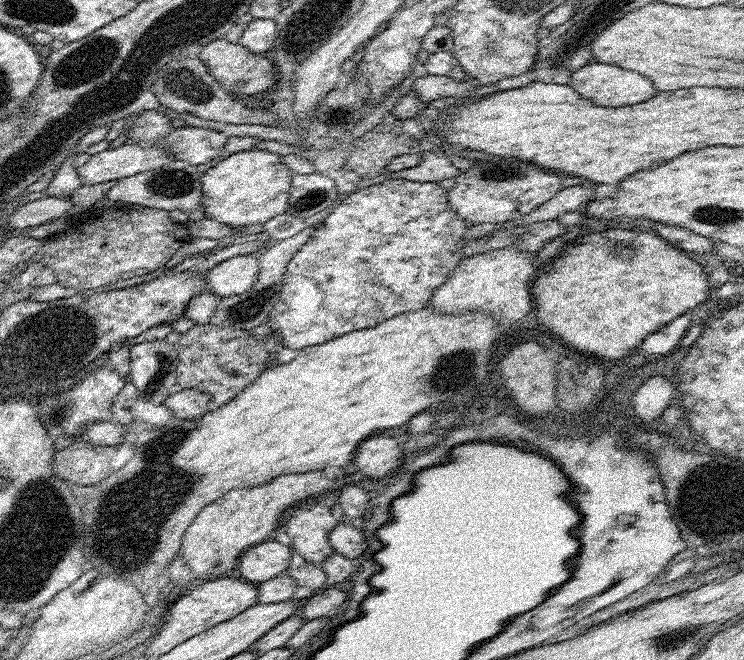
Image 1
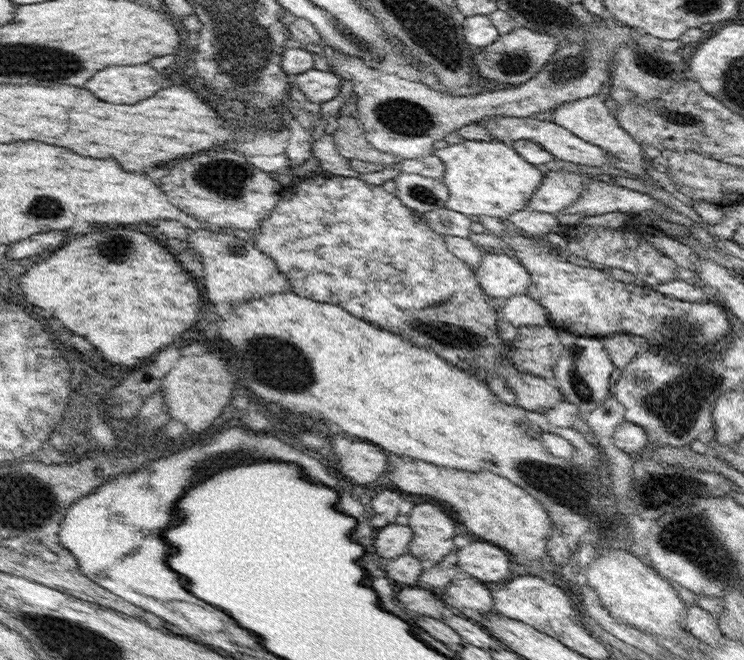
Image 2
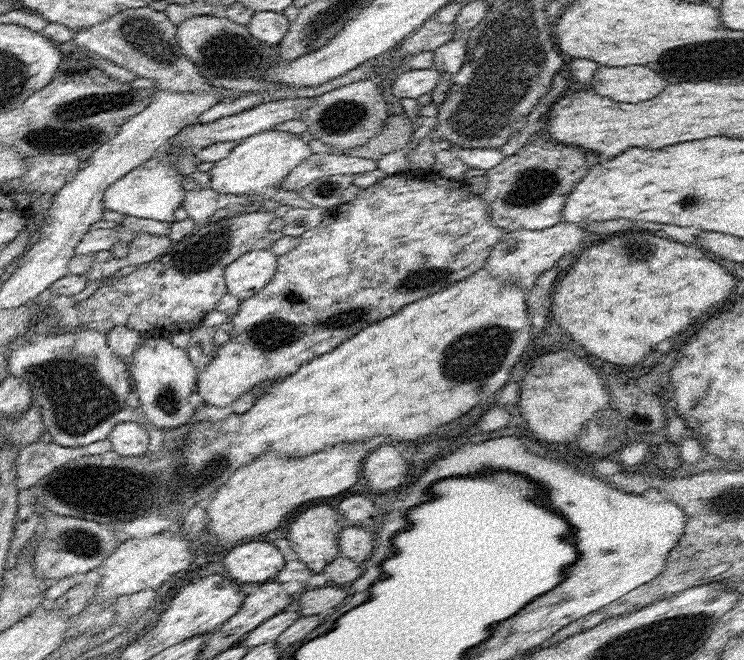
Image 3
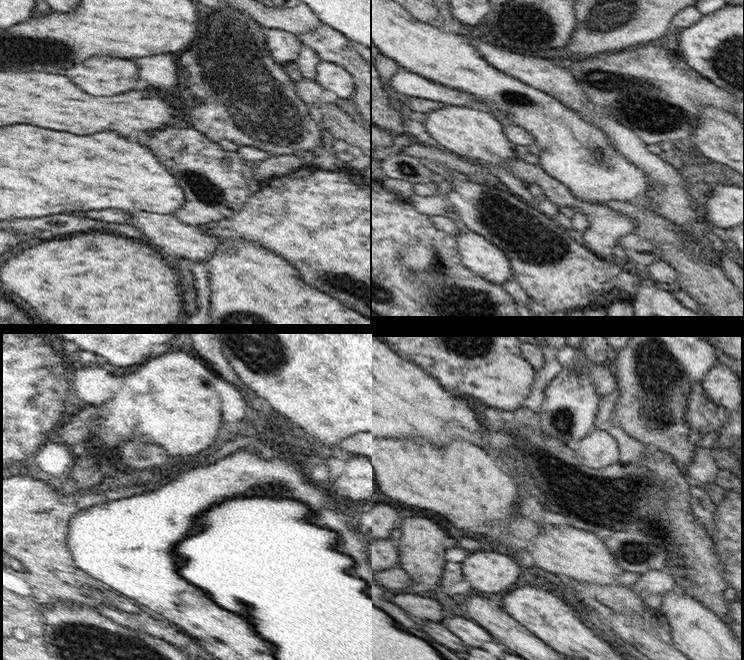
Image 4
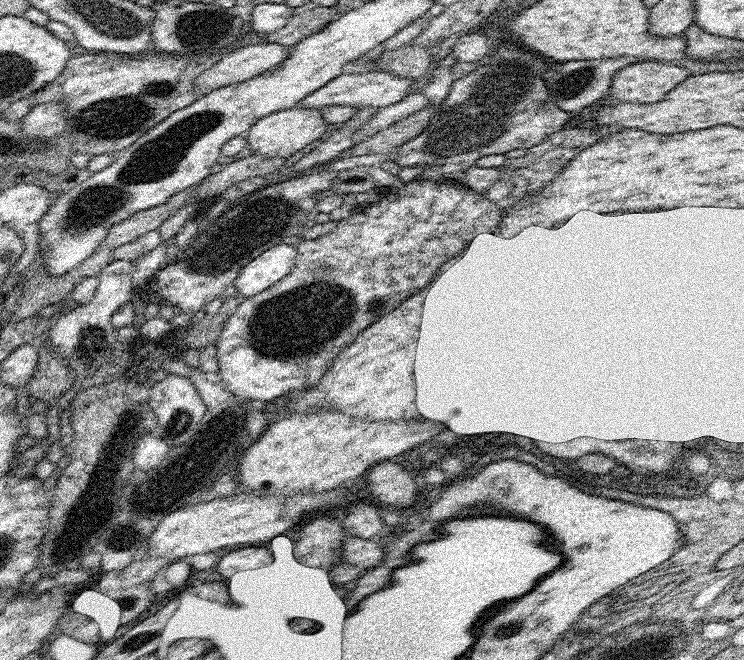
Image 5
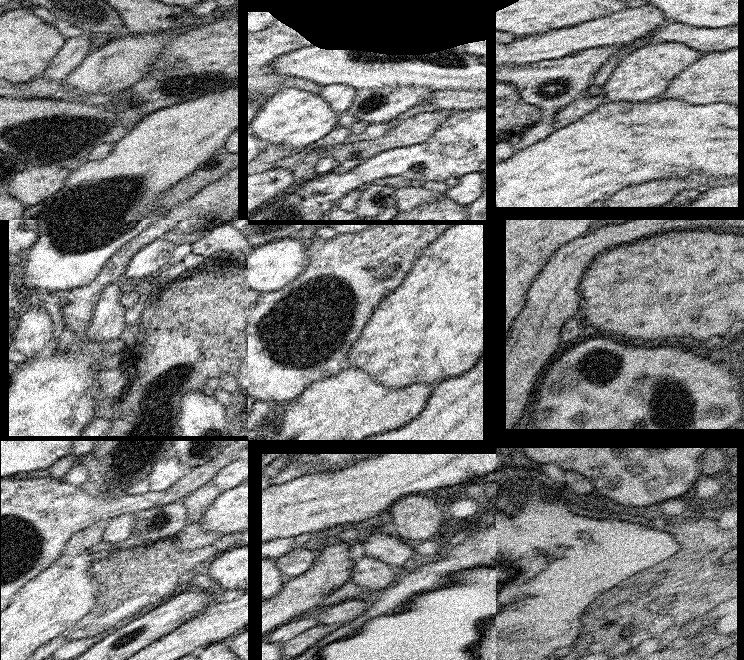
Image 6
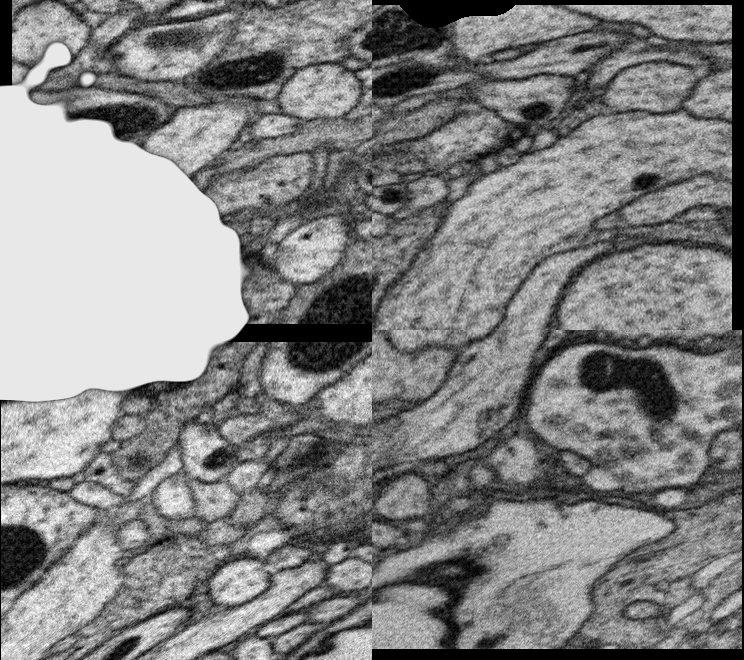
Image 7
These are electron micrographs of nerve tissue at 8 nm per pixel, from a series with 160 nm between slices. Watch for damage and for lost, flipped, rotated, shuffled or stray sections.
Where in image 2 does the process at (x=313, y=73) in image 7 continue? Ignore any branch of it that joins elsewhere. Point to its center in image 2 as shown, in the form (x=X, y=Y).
(x=488, y=179)

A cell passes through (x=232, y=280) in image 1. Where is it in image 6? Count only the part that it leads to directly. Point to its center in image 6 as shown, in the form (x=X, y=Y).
(x=274, y=265)

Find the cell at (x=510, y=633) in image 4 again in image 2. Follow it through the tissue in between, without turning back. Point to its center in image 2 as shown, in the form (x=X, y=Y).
(x=467, y=594)

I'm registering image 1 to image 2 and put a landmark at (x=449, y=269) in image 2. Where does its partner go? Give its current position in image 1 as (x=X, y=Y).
(x=294, y=269)

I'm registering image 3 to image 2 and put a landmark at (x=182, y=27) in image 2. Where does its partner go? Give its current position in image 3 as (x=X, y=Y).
(x=561, y=27)

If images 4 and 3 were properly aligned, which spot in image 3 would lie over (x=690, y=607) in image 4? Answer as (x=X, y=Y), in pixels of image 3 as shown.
(x=49, y=600)

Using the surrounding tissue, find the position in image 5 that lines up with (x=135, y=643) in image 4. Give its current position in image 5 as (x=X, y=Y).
(x=610, y=640)

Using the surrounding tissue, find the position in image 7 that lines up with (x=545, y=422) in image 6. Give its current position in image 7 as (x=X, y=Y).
(x=533, y=422)

